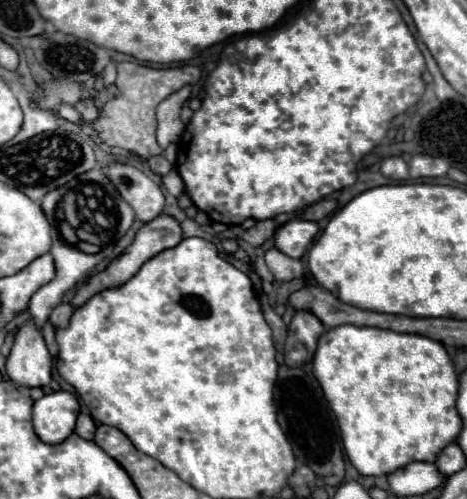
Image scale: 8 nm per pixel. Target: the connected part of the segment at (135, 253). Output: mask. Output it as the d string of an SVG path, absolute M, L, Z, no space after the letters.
M159 214L159 218L155 218L155 220L147 222L147 224L143 224L143 226L139 228L139 232L135 234L133 244L131 244L121 256L117 256L117 258L115 258L105 270L93 274L85 284L81 284L81 286L77 288L77 292L75 292L73 300L71 300L73 308L79 308L79 306L85 304L93 294L97 294L97 292L101 292L101 290L105 290L105 288L113 288L113 286L121 286L121 284L125 284L133 274L137 274L137 270L139 270L149 258L153 258L153 256L159 254L161 250L175 248L181 240L183 240L183 230L181 230L179 222L177 222L173 216Z

